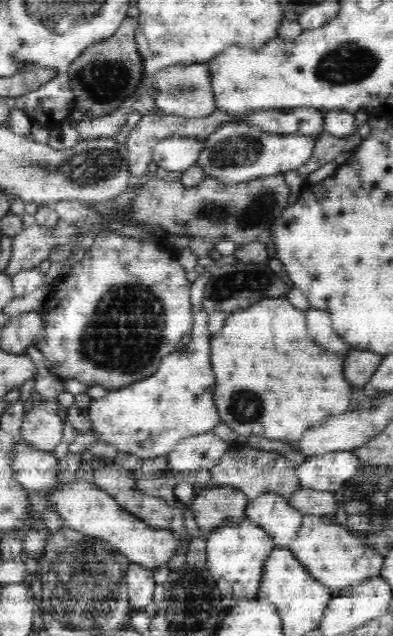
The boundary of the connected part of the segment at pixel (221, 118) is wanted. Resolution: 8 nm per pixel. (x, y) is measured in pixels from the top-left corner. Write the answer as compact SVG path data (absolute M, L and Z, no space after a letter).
M216 110L210 116L204 118L191 119L186 117L179 117L174 115L165 115L164 113L157 111L156 114L142 116L140 122L136 125L135 129L130 130L128 138L125 140L125 144L129 151L129 171L131 176L137 177L142 174L148 173L148 164L153 161L152 152L153 147L157 142L166 137L192 137L205 139L209 134L212 134L220 124L227 120L234 120L234 115L230 113Z

